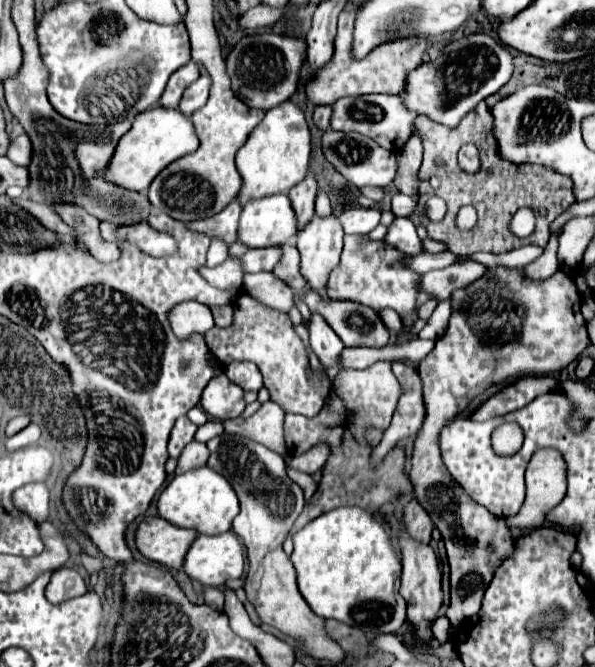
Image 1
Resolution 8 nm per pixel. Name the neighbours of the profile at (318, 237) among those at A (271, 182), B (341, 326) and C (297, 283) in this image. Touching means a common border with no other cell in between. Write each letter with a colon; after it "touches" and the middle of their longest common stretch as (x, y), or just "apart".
A: apart
B: touches (319, 294)
C: touches (300, 264)

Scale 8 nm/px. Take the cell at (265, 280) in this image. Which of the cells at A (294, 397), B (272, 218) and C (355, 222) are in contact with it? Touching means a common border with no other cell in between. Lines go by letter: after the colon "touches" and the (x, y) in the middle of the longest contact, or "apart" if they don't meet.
A: touches (263, 303)
B: apart
C: apart

